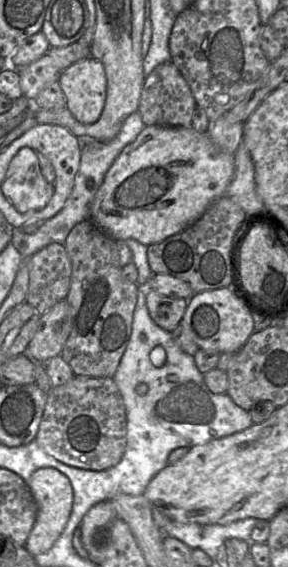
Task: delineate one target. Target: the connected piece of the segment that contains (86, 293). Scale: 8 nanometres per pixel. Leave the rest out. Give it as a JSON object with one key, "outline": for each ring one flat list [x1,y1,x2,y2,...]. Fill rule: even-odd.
{"outline":[[88,218,77,223,71,229,64,243,64,247,71,262,71,283,68,295,65,300,68,303,72,313,72,330,60,353,60,356,71,367,74,376,90,378,113,378,128,345,132,331,133,314,136,307,139,286,135,282,125,280,122,276,122,267,119,263,119,242,124,241,117,241,113,239,101,231,98,227,96,227,96,225]]}

